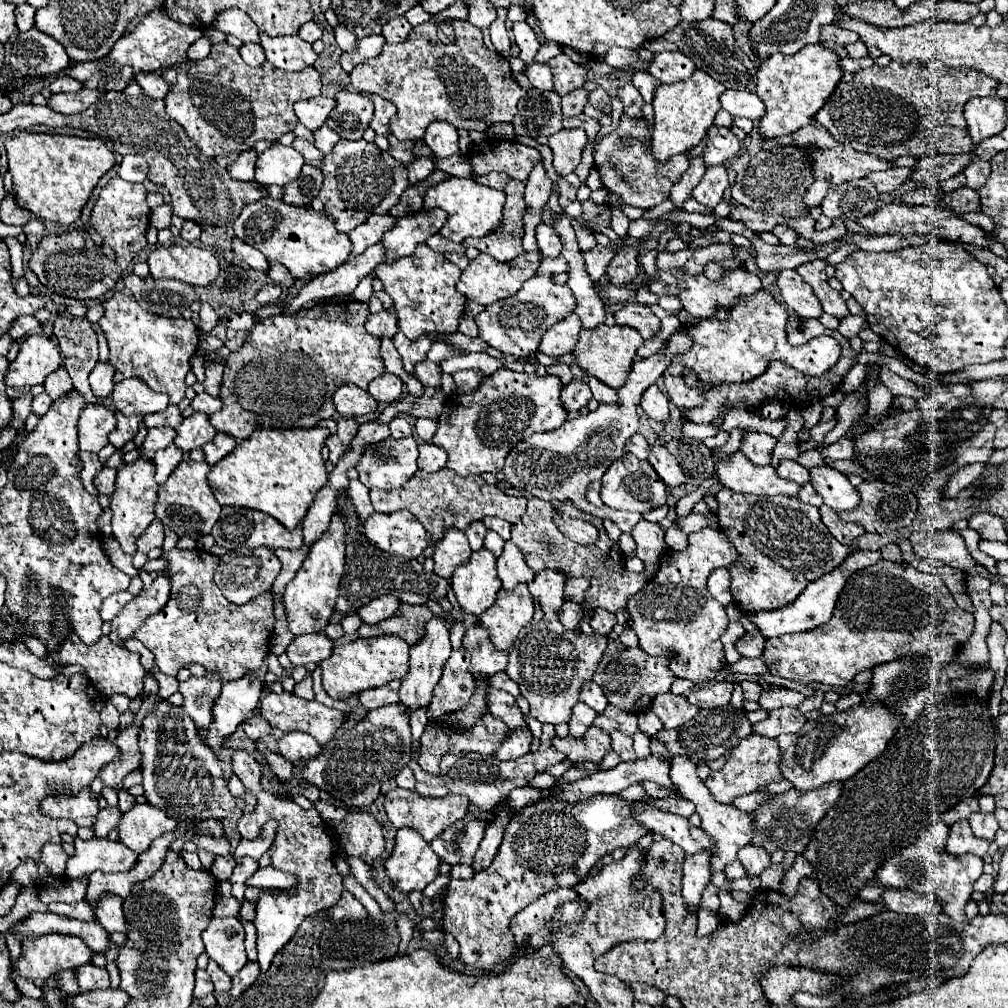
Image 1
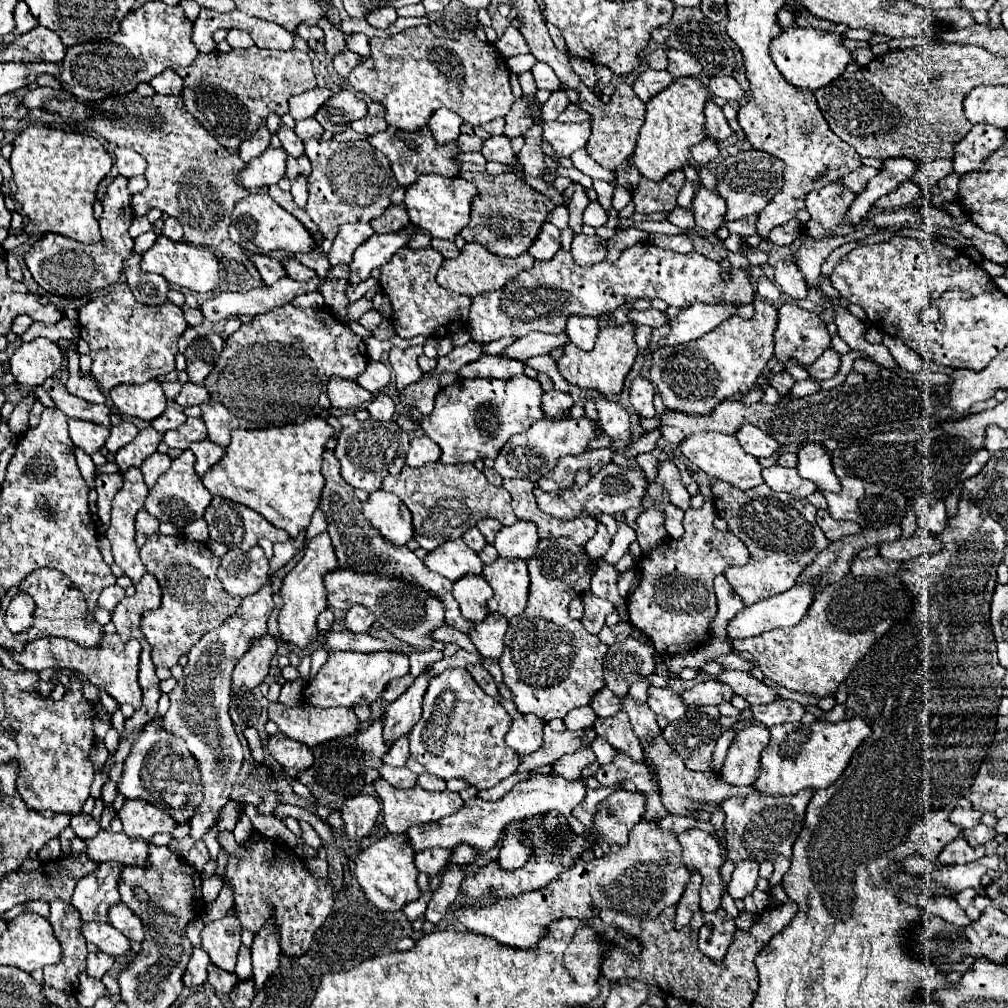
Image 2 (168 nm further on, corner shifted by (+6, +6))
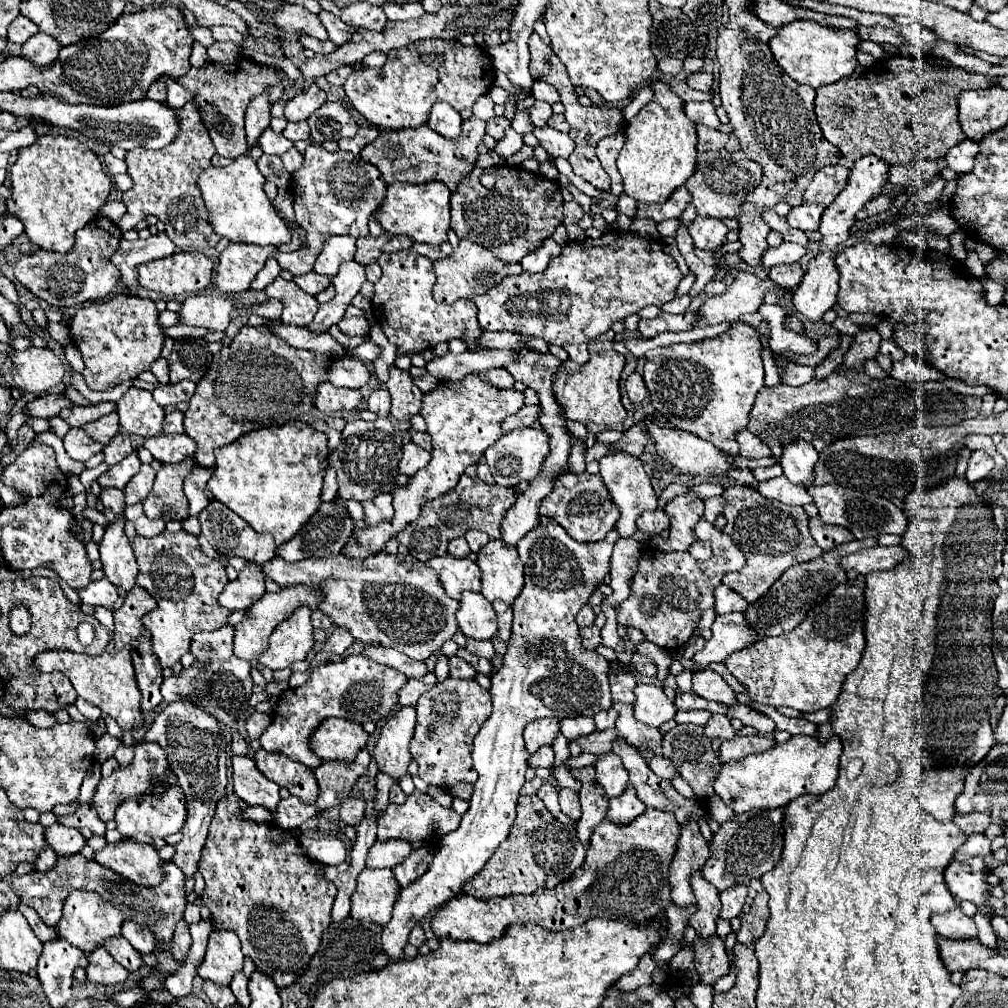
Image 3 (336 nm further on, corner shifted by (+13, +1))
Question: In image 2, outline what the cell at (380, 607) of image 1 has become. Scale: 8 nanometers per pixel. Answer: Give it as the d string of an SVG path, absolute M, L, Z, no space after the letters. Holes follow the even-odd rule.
M354 604L346 614L346 628L350 632L366 632L374 620L376 616L372 614L372 610L368 610L362 604Z

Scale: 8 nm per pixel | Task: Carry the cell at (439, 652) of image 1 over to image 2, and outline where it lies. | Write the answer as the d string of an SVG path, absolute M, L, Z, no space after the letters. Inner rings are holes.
M428 666L420 676L416 676L414 684L402 696L398 696L392 704L388 704L386 720L384 720L386 744L392 744L402 734L408 734L414 728L414 724L420 720L422 696L428 688L430 678L432 676L430 676L430 666Z

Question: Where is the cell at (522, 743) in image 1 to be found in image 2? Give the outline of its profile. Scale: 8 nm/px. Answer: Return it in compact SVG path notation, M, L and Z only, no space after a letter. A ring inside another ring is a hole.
M500 700L504 710L512 716L512 728L506 734L506 744L518 754L526 756L530 752L536 752L542 744L542 720L538 716L524 716L518 712L516 704L510 700Z

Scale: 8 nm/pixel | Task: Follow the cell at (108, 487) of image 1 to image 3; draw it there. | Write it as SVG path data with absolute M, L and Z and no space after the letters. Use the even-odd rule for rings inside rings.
M103 489L101 491L101 501L105 505L105 517L107 521L115 521L123 515L125 511L125 497L123 497L123 491L121 489Z

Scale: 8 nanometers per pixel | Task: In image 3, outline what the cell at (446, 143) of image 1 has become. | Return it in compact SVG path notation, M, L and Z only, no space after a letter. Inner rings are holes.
M439 101L431 109L427 125L437 133L443 133L443 137L457 137L461 133L461 115L449 103Z

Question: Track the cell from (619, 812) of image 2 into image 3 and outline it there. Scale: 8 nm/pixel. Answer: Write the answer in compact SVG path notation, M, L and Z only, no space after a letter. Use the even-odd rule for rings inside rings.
M629 783L627 789L619 795L609 799L609 813L607 819L619 821L619 823L631 823L637 815L645 811L645 803L637 797L635 787Z

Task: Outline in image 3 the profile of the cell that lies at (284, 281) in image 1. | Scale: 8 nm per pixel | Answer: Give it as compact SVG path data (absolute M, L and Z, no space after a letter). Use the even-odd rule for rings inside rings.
M305 273L303 277L295 277L295 283L309 295L317 295L321 291L325 291L331 285L331 277L325 275L317 275L317 273Z

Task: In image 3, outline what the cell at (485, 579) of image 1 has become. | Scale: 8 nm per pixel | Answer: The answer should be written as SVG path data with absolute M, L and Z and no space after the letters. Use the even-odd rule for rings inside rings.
M463 593L461 607L457 611L459 629L475 641L493 639L497 633L497 617L491 603L481 593Z

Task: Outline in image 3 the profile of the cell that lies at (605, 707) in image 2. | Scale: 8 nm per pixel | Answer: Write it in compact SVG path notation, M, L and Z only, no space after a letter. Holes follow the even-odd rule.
M609 709L609 711L597 713L593 719L595 719L595 725L597 725L599 731L613 729L613 727L615 727L615 721L617 721L617 711L615 711L615 709Z

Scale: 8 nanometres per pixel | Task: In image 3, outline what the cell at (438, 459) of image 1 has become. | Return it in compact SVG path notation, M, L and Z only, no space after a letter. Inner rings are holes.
M409 441L403 445L403 459L399 463L399 473L415 475L419 469L423 469L429 463L429 459L431 459L431 455L423 447Z

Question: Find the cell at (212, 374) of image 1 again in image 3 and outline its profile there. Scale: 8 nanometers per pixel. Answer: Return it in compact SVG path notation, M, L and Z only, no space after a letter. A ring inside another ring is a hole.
M183 337L175 339L173 351L169 355L169 377L171 383L179 383L183 379L191 379L199 383L213 361L213 355L209 351L209 343L195 337Z

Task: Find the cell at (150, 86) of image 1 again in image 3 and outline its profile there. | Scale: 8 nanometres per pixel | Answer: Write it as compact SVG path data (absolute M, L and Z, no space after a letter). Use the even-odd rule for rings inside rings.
M167 81L167 105L173 109L181 109L187 101L193 101L195 93L179 85L177 81Z

